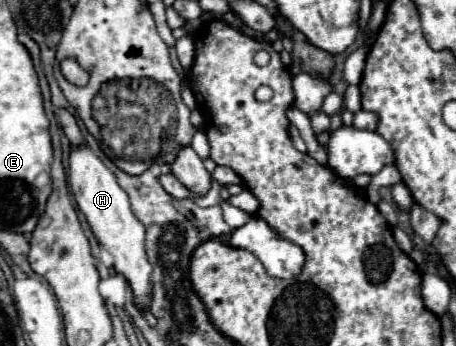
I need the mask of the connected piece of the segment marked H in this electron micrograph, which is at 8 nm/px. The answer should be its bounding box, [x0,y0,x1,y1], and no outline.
[69,146,151,312]

